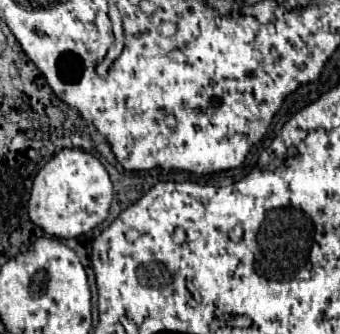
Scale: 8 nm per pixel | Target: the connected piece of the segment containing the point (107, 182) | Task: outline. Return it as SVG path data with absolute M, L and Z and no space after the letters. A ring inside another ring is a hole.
M61 149L35 175L29 199L29 219L53 237L71 239L103 223L107 219L111 199L113 185L99 159L81 149Z

